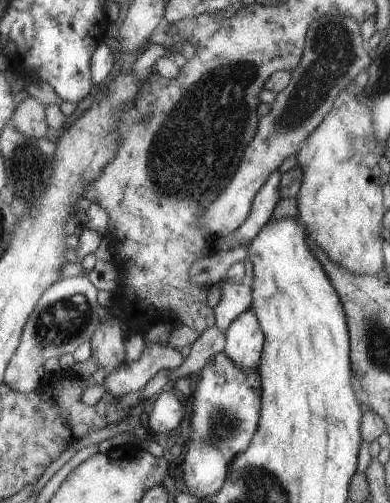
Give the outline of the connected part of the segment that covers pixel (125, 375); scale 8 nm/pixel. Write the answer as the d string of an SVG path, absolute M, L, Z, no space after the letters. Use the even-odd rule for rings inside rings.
M144 343L137 361L126 363L120 369L112 371L104 379L104 389L119 398L127 393L142 389L154 375L162 369L174 369L180 366L184 357L178 349L165 345Z

